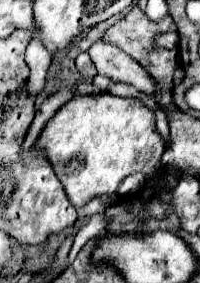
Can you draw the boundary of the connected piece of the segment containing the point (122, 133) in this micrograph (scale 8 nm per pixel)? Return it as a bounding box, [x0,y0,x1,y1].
[34,93,164,209]

